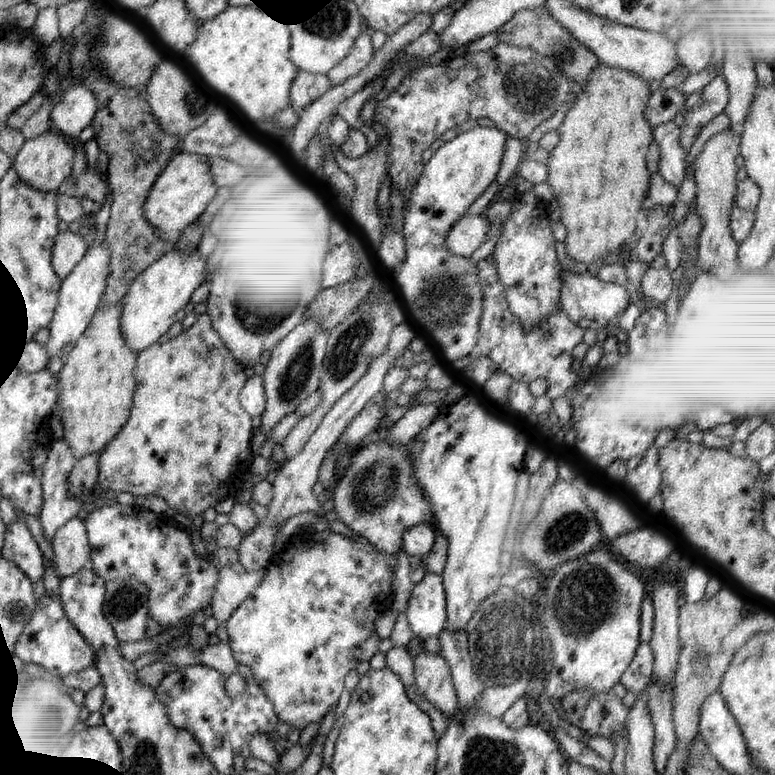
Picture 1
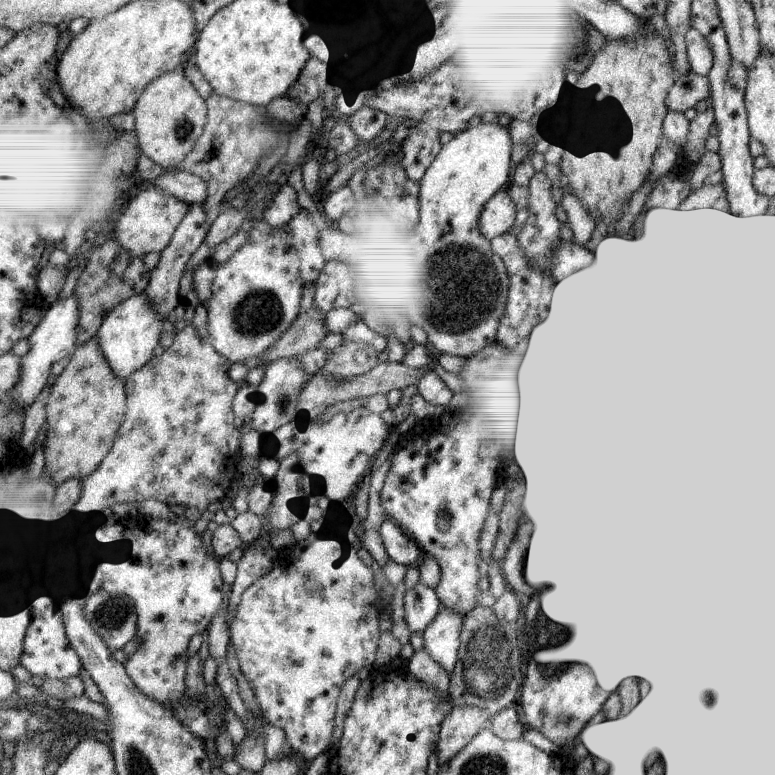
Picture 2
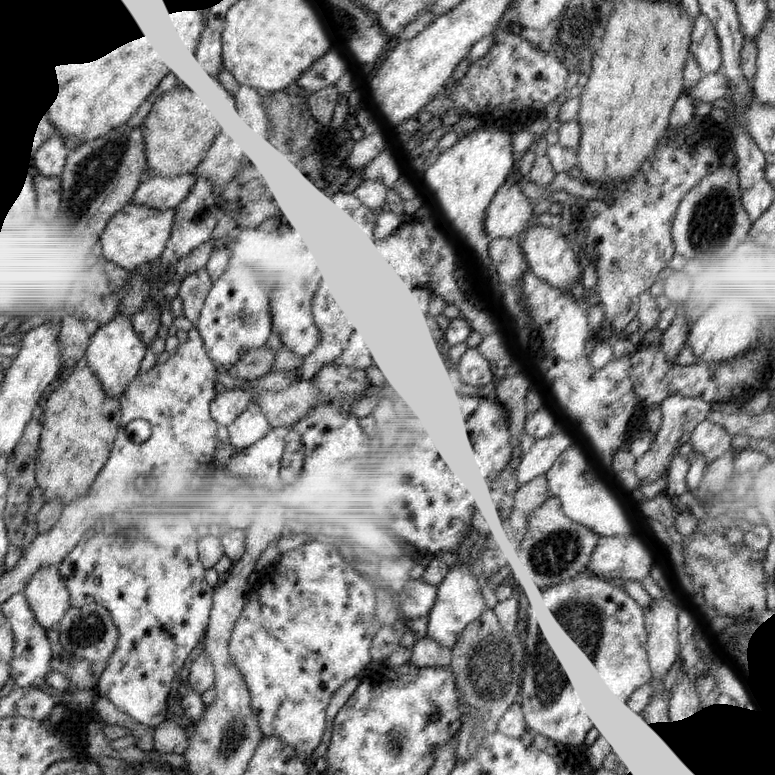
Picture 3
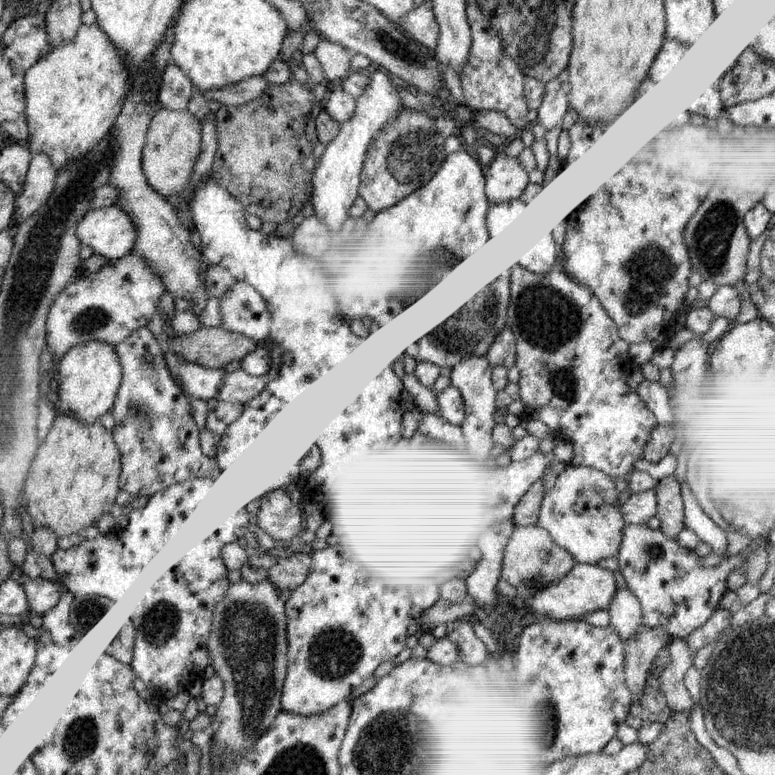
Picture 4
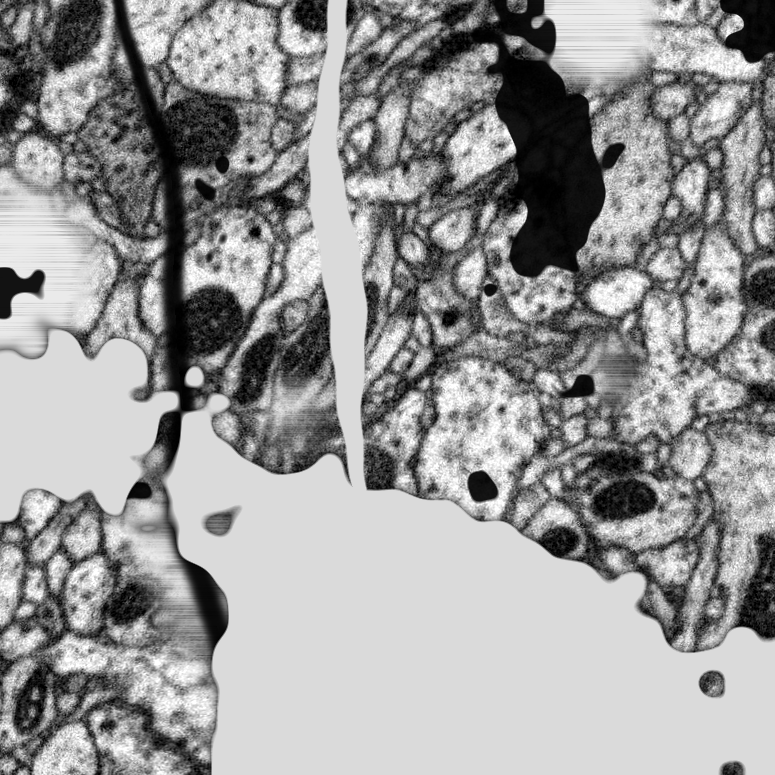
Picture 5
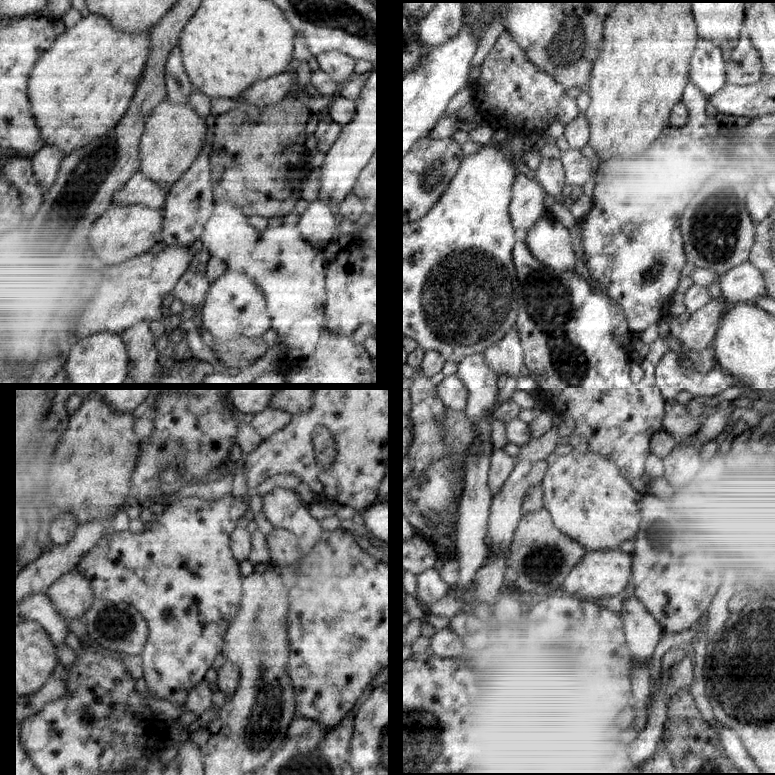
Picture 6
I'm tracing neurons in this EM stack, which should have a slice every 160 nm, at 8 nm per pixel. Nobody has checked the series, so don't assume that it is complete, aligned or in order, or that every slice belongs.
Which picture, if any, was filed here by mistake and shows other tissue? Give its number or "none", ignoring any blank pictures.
none

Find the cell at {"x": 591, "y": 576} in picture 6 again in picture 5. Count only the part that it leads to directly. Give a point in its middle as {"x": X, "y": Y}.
{"x": 672, "y": 567}

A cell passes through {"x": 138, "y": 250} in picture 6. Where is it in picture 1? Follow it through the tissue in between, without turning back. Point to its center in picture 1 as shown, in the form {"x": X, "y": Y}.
{"x": 182, "y": 193}

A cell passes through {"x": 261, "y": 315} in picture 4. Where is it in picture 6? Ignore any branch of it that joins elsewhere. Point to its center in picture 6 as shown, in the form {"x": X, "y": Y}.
{"x": 236, "y": 308}

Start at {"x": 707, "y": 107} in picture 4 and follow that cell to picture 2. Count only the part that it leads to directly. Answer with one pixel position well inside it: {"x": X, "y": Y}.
{"x": 700, "y": 58}

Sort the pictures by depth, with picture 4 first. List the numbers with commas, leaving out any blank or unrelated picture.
4, 6, 3, 2, 1, 5

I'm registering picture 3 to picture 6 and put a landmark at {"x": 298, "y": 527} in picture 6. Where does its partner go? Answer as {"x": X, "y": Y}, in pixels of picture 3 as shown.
{"x": 264, "y": 538}

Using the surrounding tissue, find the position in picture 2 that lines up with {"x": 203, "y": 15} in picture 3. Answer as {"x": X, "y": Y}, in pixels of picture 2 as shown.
{"x": 178, "y": 31}

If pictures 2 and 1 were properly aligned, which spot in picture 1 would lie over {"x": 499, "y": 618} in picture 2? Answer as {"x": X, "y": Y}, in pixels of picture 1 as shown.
{"x": 511, "y": 605}

